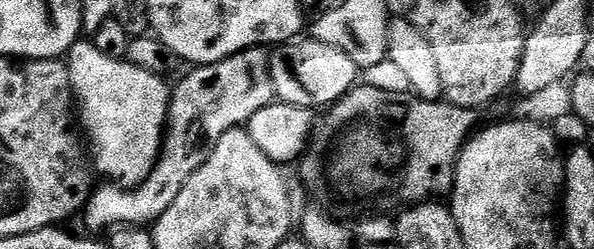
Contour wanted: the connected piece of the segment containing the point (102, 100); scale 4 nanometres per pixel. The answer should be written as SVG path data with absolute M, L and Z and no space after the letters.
M78 39L67 53L69 81L73 87L75 108L79 113L79 124L87 137L91 149L91 164L105 175L106 181L123 188L137 188L153 172L157 159L161 156L161 145L169 123L169 101L171 88L162 77L151 74L139 66L129 63L128 59L107 58L88 39Z

